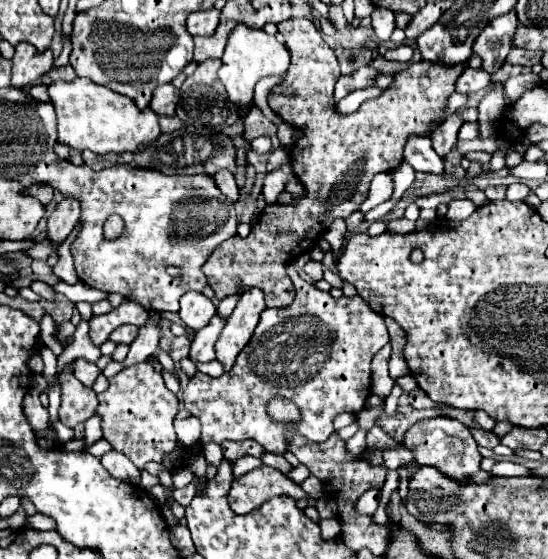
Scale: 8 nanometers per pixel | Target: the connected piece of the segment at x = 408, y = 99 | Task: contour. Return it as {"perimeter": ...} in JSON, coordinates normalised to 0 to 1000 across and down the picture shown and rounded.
{"perimeter":[[[535,32],[520,36],[509,47],[509,57],[520,64],[520,79],[531,93],[531,118],[520,132],[520,140],[509,147],[513,157],[531,157],[535,172],[520,168],[491,168],[491,190],[531,225],[538,222],[542,229],[553,229],[553,243],[538,254],[531,268],[531,297],[546,326],[557,333],[557,354],[538,358],[527,369],[487,369],[476,386],[469,390],[469,401],[462,404],[458,419],[451,426],[440,422],[422,422],[418,429],[403,433],[392,447],[389,458],[370,472],[370,490],[381,501],[381,512],[392,519],[396,533],[422,530],[429,515],[440,508],[451,515],[476,515],[484,522],[484,537],[491,551],[516,551],[535,537],[535,508],[520,487],[520,472],[538,462],[542,454],[564,447],[568,440],[578,436],[578,422],[586,422],[608,394],[615,390],[633,390],[655,369],[662,365],[670,343],[673,343],[673,326],[681,322],[684,311],[692,308],[717,308],[724,297],[735,290],[735,261],[739,250],[750,240],[779,240],[797,218],[812,211],[816,197],[816,175],[830,165],[830,147],[841,136],[841,129],[856,118],[856,107],[841,114],[808,114],[808,111],[783,111],[783,107],[765,107],[765,111],[746,111],[743,122],[732,129],[717,132],[717,147],[710,157],[699,161],[692,175],[670,179],[666,186],[655,190],[648,204],[617,206],[613,200],[613,182],[609,181],[609,145],[620,136],[620,120],[608,89],[593,79],[586,57],[575,50],[575,43],[560,32]]]}

